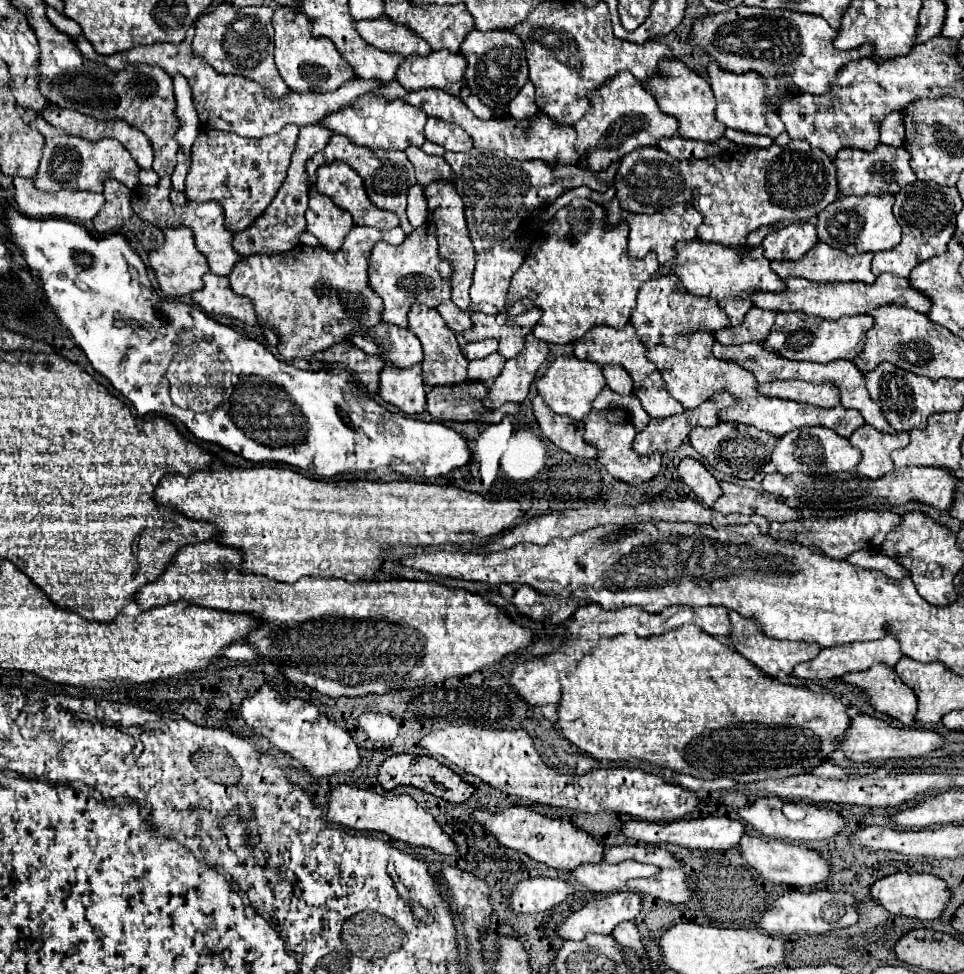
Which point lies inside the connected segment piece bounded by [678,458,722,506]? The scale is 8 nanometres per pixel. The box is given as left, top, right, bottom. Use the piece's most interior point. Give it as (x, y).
(705, 486)

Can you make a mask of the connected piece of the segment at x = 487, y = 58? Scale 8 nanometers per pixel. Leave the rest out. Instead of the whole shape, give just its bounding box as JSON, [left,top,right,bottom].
[460,30,528,108]

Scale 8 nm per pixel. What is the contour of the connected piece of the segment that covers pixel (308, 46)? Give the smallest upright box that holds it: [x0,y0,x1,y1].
[274,6,356,92]

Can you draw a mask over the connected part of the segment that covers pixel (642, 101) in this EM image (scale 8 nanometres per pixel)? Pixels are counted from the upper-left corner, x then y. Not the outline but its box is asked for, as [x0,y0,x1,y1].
[574,72,678,170]

